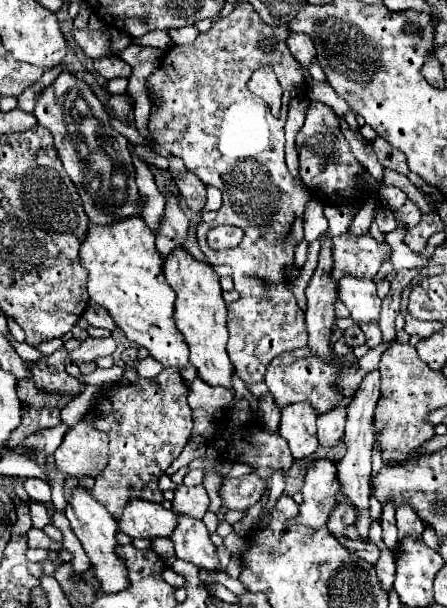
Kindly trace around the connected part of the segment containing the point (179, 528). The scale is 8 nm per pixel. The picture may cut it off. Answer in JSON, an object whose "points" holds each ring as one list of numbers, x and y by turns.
{"points":[[174,512,174,516,178,524,170,534,170,540,174,542,176,556,180,560,188,560,196,564,198,568,220,570,220,564,216,558,216,546,212,544,204,522,178,512]]}

